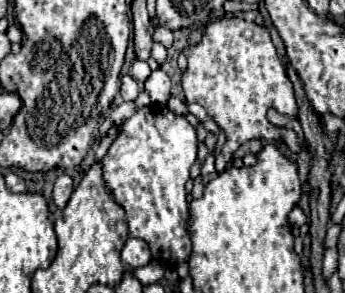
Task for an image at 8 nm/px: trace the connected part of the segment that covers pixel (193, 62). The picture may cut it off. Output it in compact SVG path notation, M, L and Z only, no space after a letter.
M220 18L204 28L202 40L196 46L186 46L188 68L184 70L184 96L186 102L198 102L214 122L226 132L226 144L216 156L216 170L222 172L232 160L236 148L252 138L278 140L282 138L292 152L300 152L298 138L290 138L290 130L272 126L266 118L268 108L276 108L280 114L298 116L298 104L294 100L294 88L286 76L286 68L280 62L266 26L246 22L244 18Z

